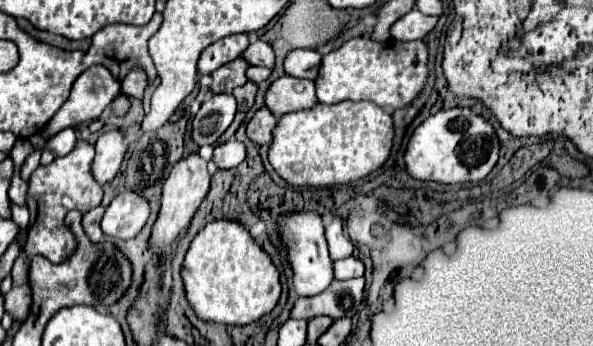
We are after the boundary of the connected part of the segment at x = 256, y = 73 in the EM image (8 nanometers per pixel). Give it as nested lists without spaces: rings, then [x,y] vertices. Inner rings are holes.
[[[253,65],[247,67],[247,79],[253,83],[265,81],[269,77],[269,73],[271,73],[271,69],[267,69],[267,67],[253,67]]]

